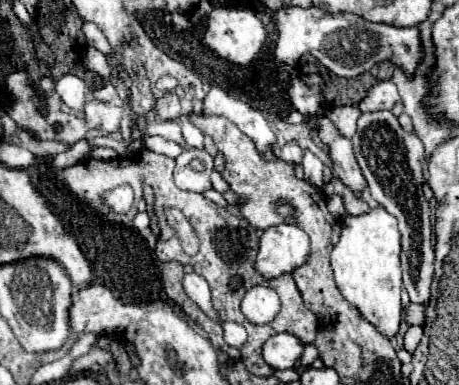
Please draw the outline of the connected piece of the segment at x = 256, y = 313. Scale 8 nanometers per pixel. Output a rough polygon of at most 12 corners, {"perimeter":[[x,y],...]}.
{"perimeter":[[254,285],[240,309],[250,323],[266,325],[280,301],[272,287]]}

